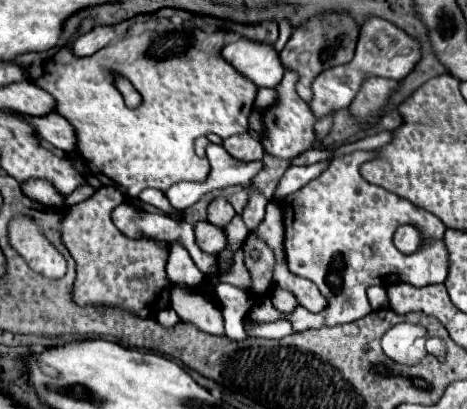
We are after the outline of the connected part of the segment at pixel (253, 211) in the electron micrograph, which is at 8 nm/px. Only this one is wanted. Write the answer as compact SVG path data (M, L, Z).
M252 193L251 197L241 214L245 225L248 226L248 230L254 230L258 226L258 222L262 220L264 208L269 202L260 193Z

